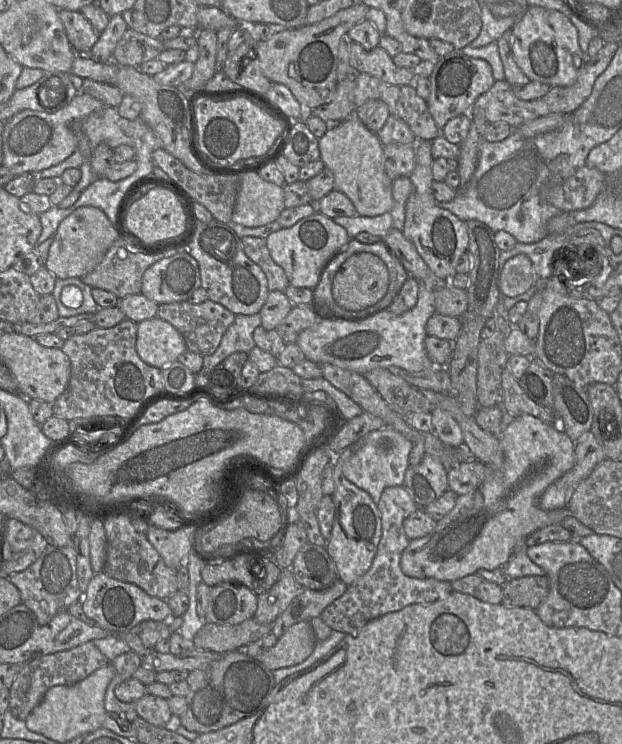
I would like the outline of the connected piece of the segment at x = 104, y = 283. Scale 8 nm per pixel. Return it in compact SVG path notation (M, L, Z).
M118 238L99 264L90 273L80 277L80 280L92 288L109 291L118 298L138 294L141 293L142 276L146 269L160 259L177 253L172 249L156 255L146 255Z

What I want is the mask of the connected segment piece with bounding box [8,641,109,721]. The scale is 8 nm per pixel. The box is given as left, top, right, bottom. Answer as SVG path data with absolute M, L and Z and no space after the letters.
M92 641L68 650L42 655L28 662L23 662L23 667L9 688L8 709L14 717L25 721L31 711L42 701L49 688L55 685L75 684L108 663L108 658Z

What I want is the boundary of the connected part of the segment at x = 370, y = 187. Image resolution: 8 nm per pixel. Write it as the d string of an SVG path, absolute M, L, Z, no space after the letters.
M352 115L339 123L330 123L326 133L318 139L320 159L334 176L335 188L343 192L353 203L361 216L378 216L390 212L393 207L392 183L384 165L383 144L377 133L370 131L356 115Z

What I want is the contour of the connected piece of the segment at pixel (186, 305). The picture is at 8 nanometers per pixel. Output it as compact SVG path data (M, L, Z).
M209 299L200 304L188 301L159 304L157 317L173 325L183 336L187 349L202 357L216 351L226 330L235 320L234 313Z

